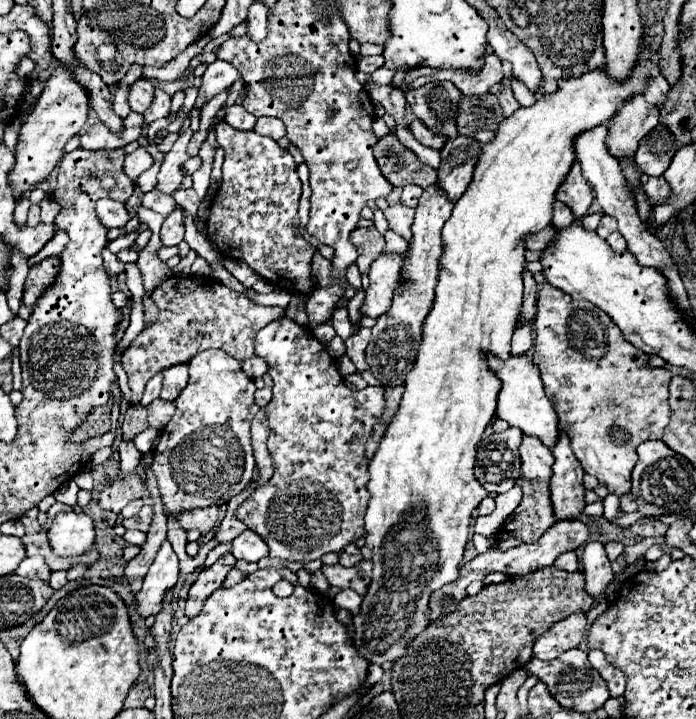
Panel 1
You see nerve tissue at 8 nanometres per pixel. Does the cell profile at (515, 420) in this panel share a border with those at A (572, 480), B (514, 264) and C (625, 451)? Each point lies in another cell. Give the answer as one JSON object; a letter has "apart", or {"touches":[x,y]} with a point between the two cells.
{"A":{"touches":[556,439]},"B":{"touches":[495,374]},"C":{"touches":[546,394]}}

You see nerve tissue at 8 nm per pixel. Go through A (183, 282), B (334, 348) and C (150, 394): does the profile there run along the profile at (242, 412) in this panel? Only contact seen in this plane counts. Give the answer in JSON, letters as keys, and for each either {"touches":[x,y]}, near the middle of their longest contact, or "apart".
{"A":{"touches":[217,348]},"B":"apart","C":"apart"}

